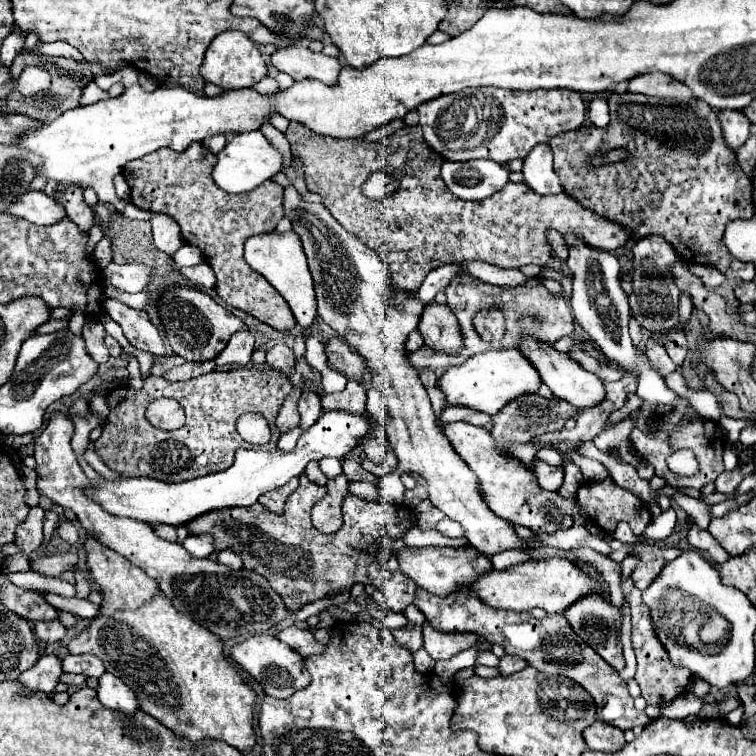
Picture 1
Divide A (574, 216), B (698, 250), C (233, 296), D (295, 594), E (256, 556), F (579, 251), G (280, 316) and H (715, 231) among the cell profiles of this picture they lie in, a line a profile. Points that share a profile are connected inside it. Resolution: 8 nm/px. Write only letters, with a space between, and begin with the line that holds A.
A
B H
C G
D E
F

